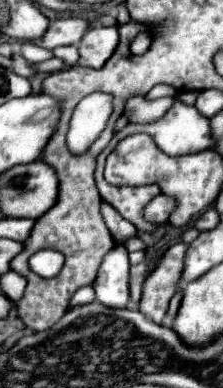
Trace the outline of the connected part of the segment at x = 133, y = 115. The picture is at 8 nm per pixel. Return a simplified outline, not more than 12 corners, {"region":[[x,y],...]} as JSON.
{"region":[[173,97],[127,101],[131,123],[153,123],[173,105]]}

